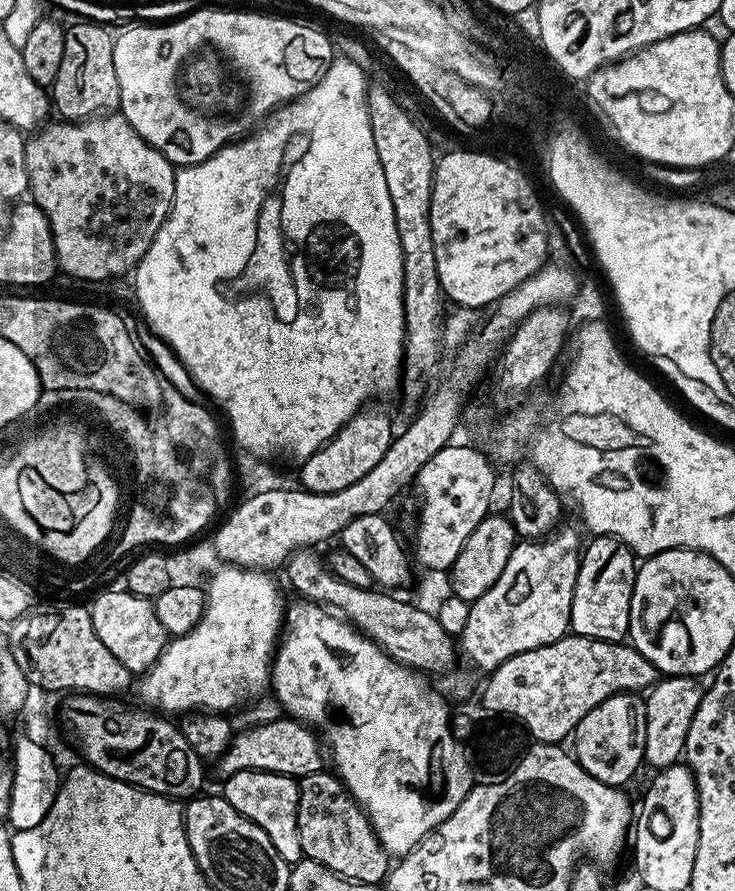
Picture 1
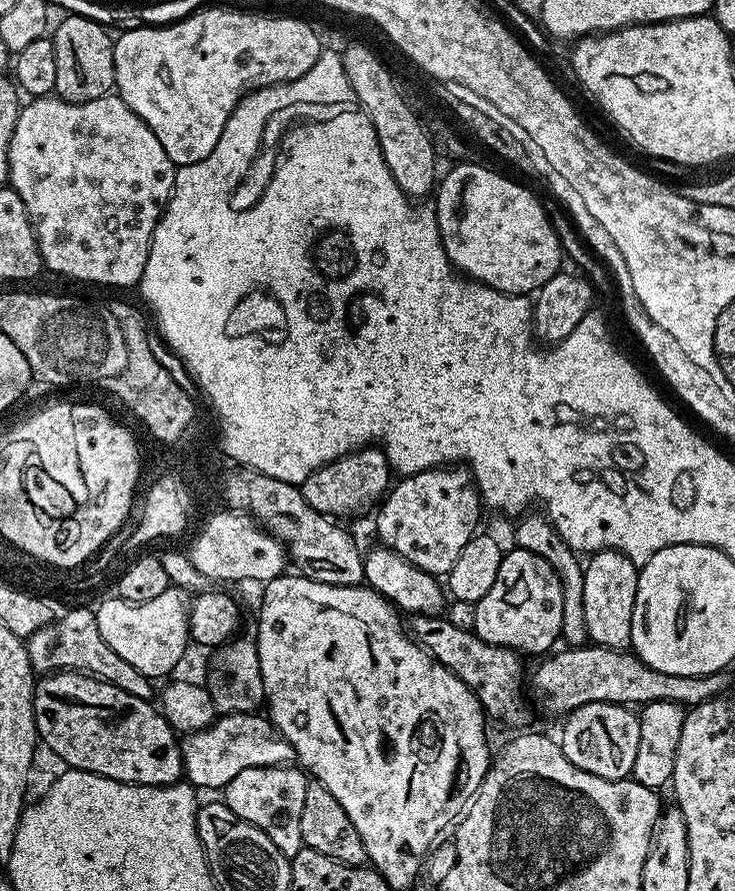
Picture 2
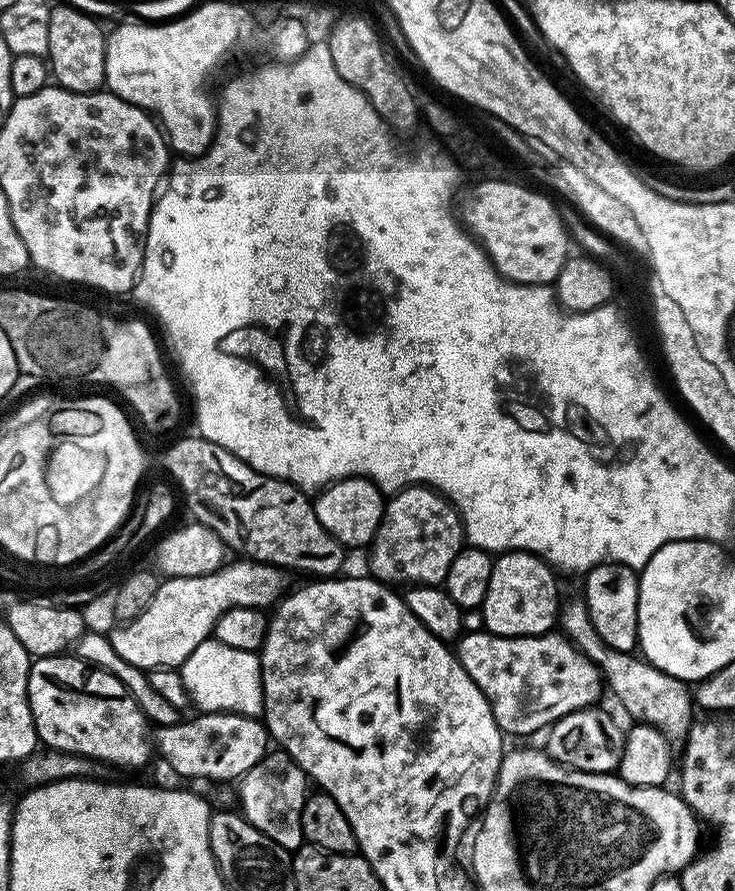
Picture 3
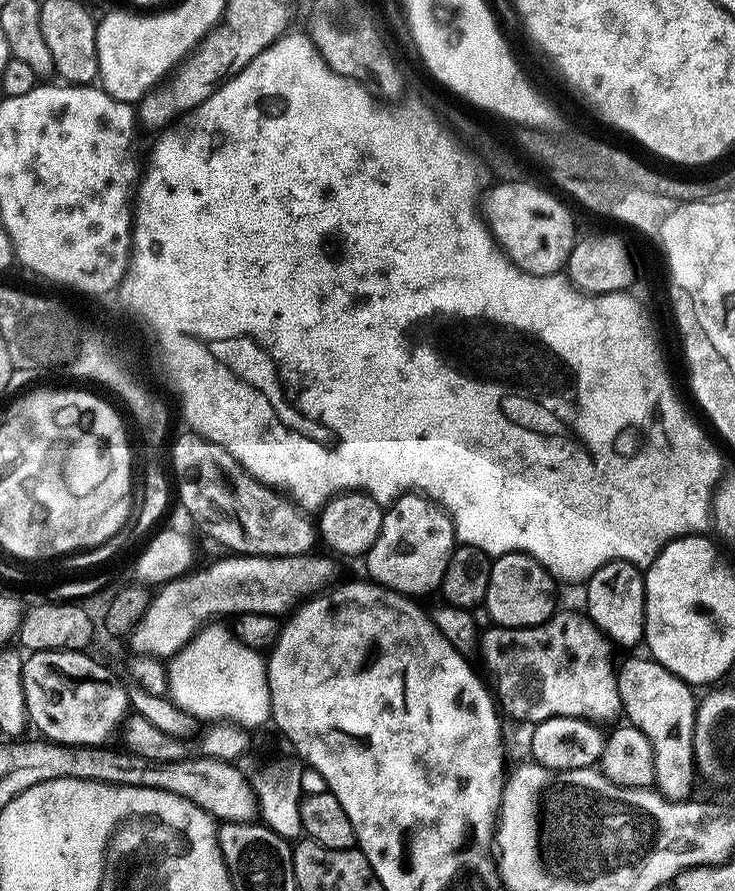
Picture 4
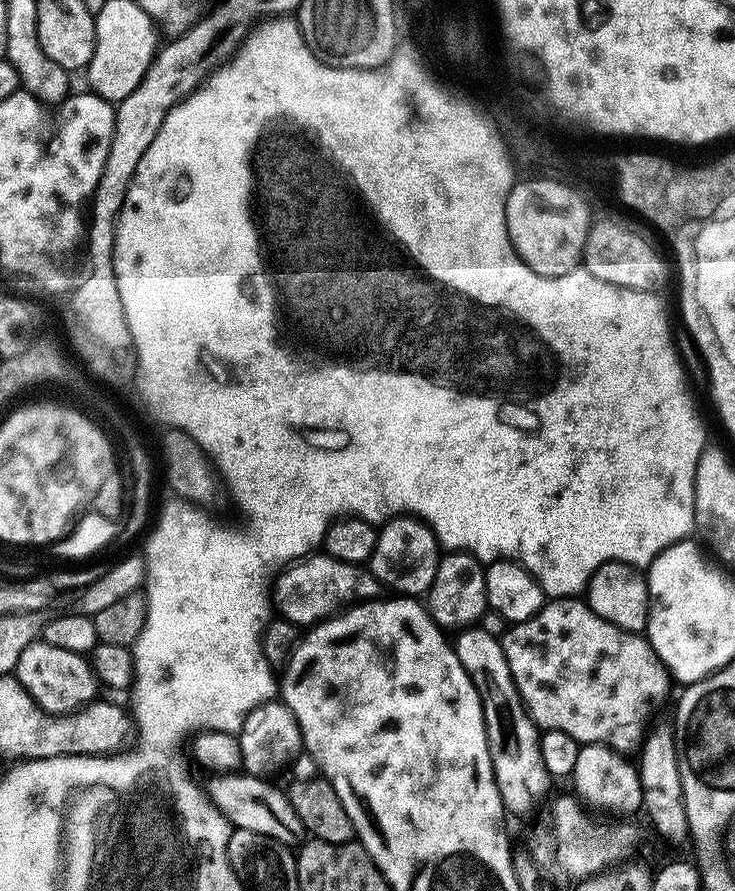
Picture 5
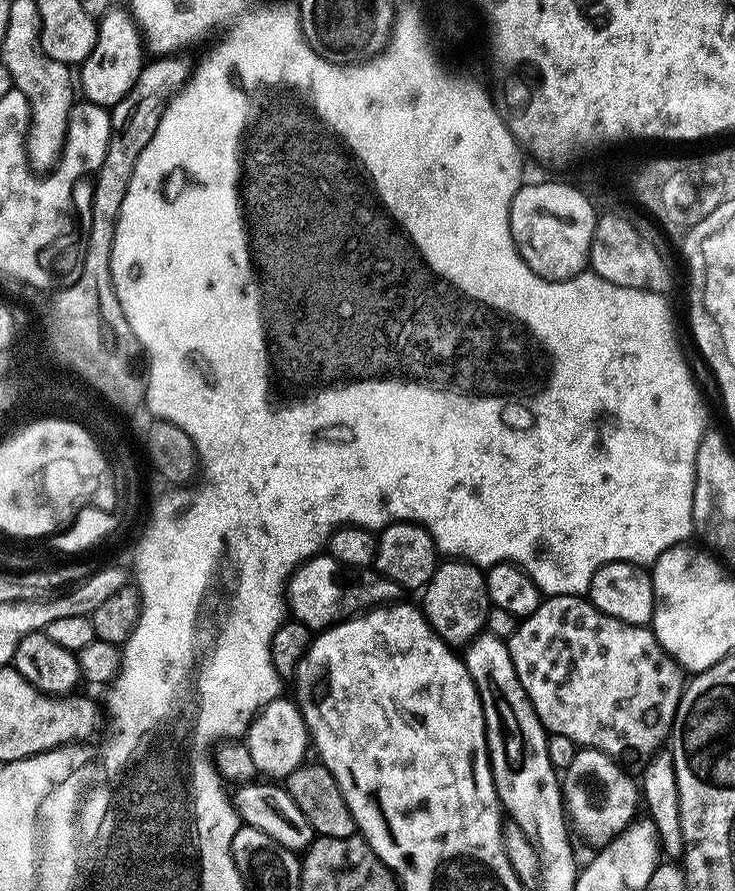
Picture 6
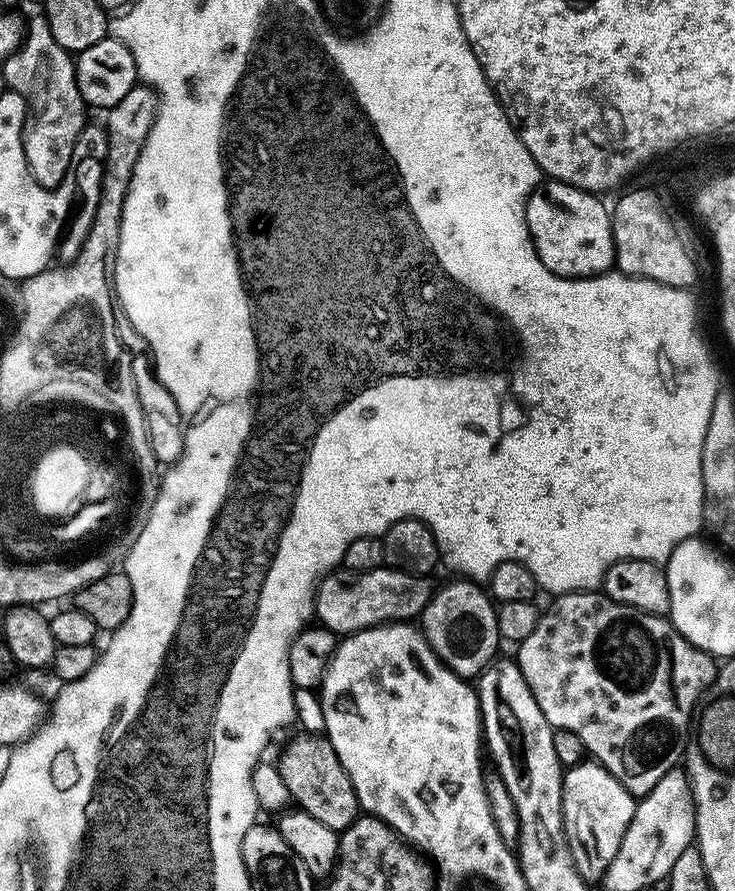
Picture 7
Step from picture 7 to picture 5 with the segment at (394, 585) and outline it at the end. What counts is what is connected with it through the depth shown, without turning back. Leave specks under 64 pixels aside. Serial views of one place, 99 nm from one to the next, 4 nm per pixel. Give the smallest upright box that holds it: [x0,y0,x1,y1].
[270,554,382,626]

